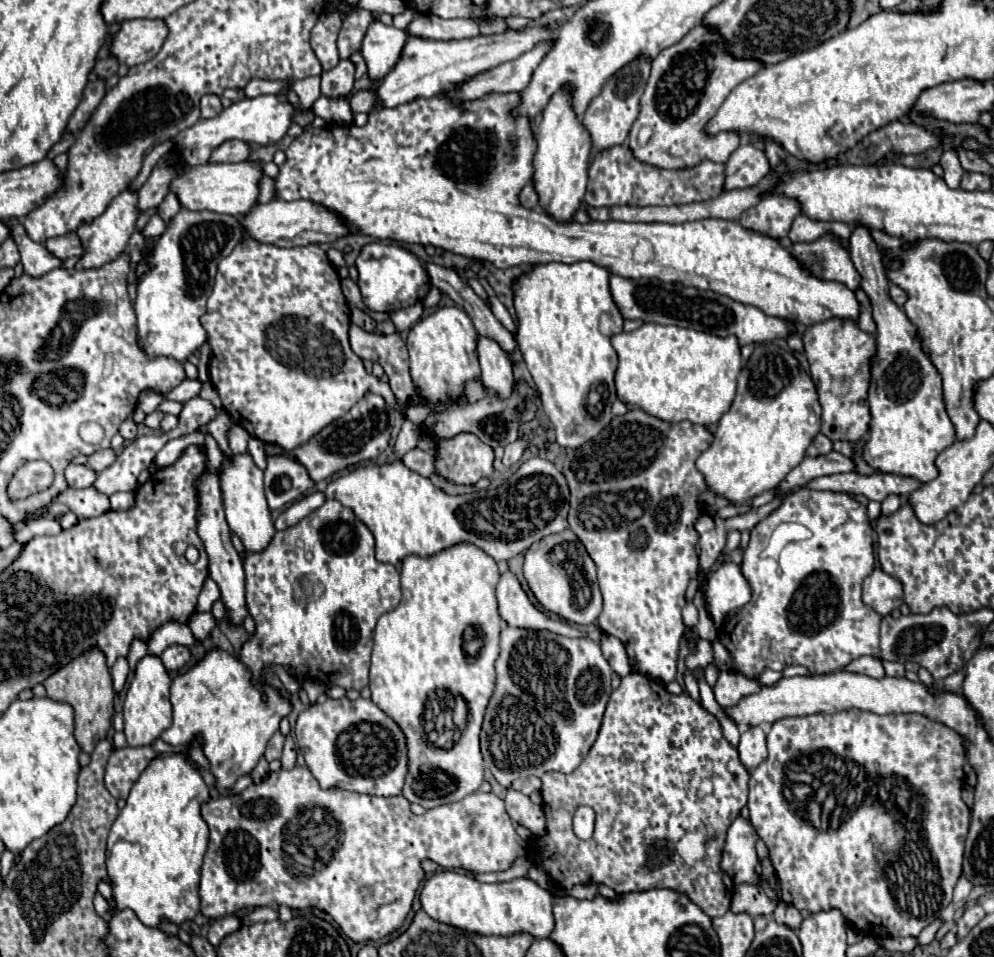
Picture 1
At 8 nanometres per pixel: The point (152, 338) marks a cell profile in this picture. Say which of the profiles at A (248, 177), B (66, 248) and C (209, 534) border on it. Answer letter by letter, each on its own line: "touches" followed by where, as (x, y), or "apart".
A: touches (209, 212)
B: apart
C: apart

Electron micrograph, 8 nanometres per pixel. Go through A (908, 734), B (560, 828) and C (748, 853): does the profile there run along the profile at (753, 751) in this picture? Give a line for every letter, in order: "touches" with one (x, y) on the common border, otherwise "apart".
A: touches (766, 750)
B: touches (741, 761)
C: apart

